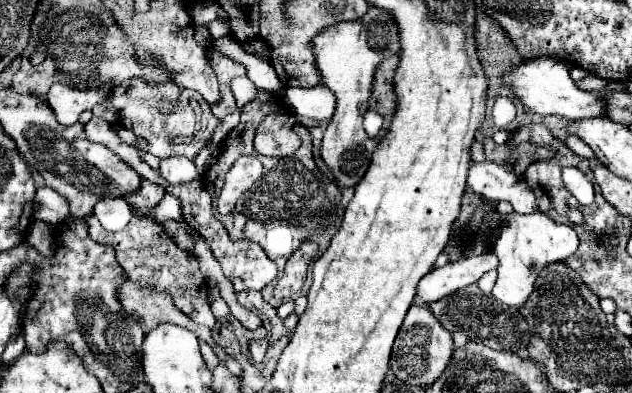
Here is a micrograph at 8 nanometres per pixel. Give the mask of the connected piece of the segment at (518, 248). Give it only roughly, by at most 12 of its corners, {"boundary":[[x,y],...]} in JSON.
{"boundary":[[542,213],[488,223],[500,259],[492,295],[526,303],[544,265],[578,247],[574,229]]}

